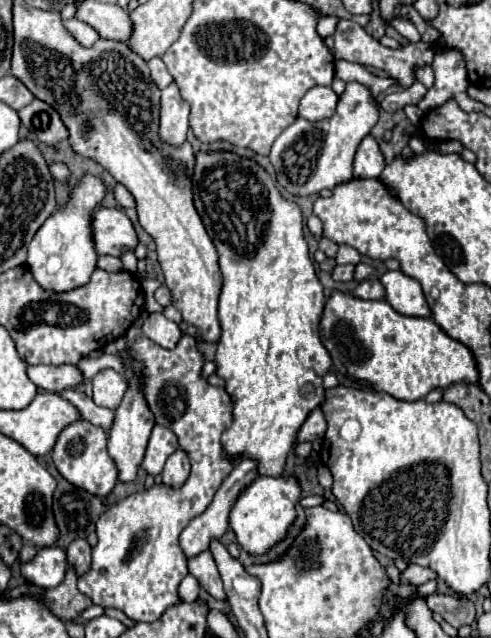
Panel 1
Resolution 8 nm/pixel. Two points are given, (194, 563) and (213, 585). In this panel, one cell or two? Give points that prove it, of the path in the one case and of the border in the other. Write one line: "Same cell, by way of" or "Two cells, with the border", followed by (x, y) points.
Same cell, by way of (205, 573)

